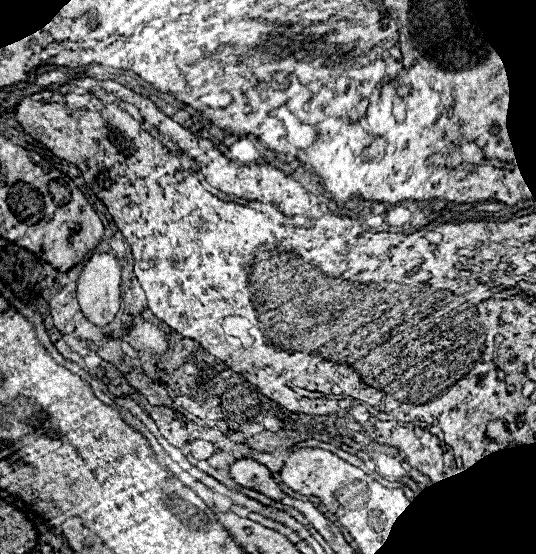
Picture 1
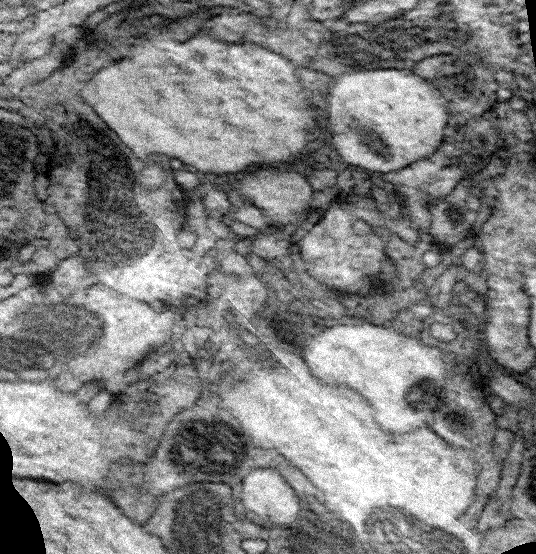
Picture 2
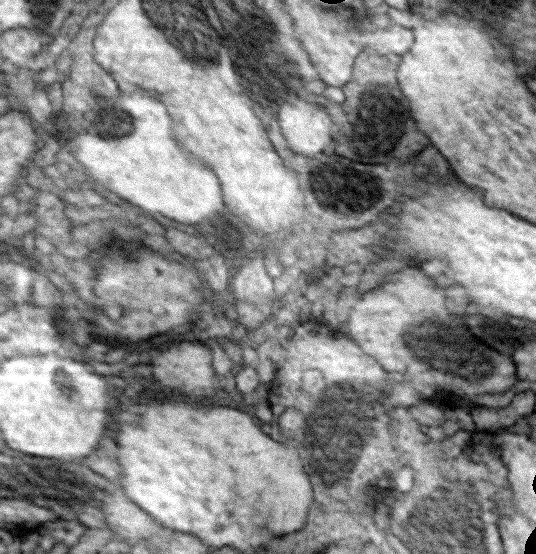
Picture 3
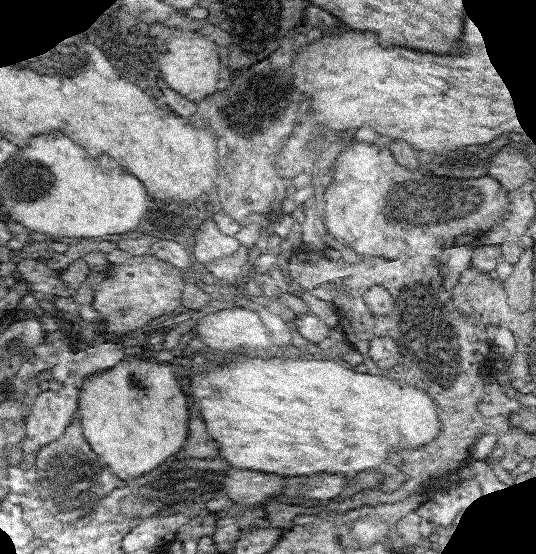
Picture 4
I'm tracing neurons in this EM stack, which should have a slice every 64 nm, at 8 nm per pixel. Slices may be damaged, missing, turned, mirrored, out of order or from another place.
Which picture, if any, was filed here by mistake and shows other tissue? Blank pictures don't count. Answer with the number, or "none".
1

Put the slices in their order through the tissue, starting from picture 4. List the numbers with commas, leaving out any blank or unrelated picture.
4, 3, 2

